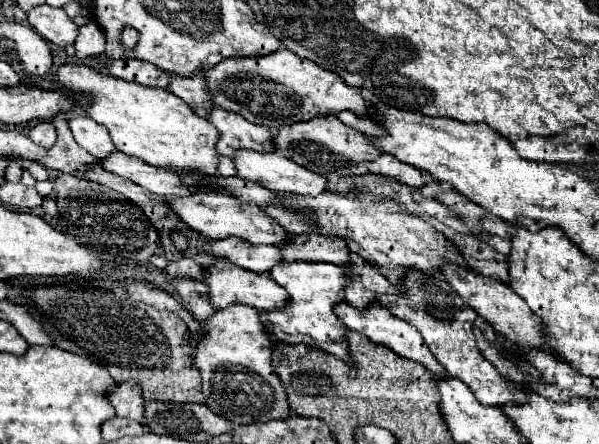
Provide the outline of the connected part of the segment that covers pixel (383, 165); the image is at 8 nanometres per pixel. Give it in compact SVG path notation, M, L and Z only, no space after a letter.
M318 116L308 122L296 122L290 126L282 126L278 134L274 136L274 152L298 162L300 166L306 166L308 170L314 170L316 174L330 176L354 176L354 174L382 174L394 180L400 180L412 188L420 188L426 182L436 182L430 174L416 170L414 166L408 166L400 160L396 160L392 154L386 154L370 144L370 140L360 134L354 128L344 126L336 116Z

